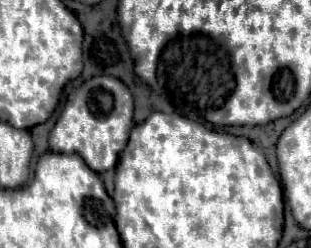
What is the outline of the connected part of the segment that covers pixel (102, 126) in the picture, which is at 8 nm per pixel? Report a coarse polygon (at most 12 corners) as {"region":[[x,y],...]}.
{"region":[[97,75],[73,91],[49,135],[93,171],[117,165],[133,97]]}

